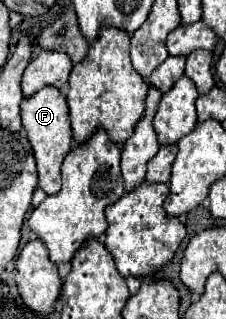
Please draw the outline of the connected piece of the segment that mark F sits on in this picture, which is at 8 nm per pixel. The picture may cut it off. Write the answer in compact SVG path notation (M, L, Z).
M44 86L32 96L24 98L22 104L22 126L28 132L28 140L34 150L36 166L38 166L38 186L46 194L56 194L60 190L60 166L68 150L72 148L72 128L68 118L68 102L66 96L56 86Z

